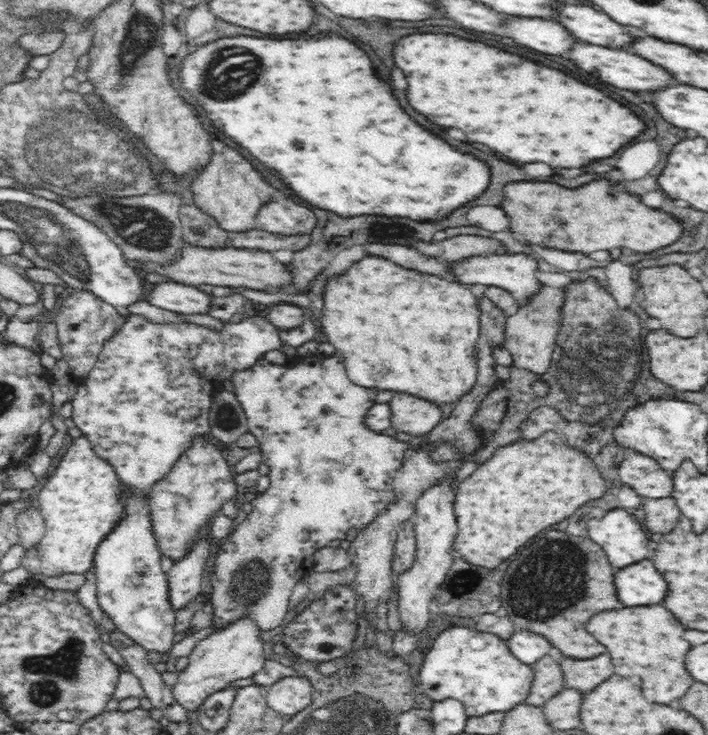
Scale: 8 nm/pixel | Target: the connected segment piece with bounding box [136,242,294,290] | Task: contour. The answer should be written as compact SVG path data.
M185 242L182 258L167 267L150 267L149 264L136 266L141 272L157 272L165 275L176 283L185 285L212 284L212 286L238 286L252 290L266 288L284 288L294 283L294 273L290 272L282 262L272 258L268 251L236 250L236 248L202 248Z

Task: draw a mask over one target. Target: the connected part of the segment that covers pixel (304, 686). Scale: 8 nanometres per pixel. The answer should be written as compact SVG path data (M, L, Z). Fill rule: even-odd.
M286 676L267 687L268 706L281 715L294 716L312 703L313 686L304 676Z

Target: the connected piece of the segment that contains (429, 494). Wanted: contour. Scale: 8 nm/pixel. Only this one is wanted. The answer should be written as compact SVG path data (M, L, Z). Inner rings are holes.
M442 478L416 501L414 515L414 532L416 535L416 556L410 570L395 576L398 589L398 612L400 622L413 629L426 628L428 624L428 606L435 598L437 589L451 570L454 553L454 538L458 534L458 522L455 516L456 484L452 478Z

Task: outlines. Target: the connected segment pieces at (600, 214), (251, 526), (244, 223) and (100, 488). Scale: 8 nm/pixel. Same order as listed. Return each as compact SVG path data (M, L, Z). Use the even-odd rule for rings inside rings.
M596 180L570 190L552 182L512 182L504 186L502 210L510 219L510 230L540 248L590 254L596 250L630 248L634 252L654 252L674 244L682 226L666 212L644 206L628 192L616 192L608 180Z
M315 354L311 358L315 361L307 359L302 364L294 364L290 368L284 365L277 365L268 362L264 357L259 358L252 368L234 372L232 376L232 384L236 390L236 396L240 400L240 405L244 408L247 417L248 431L252 433L256 439L261 453L261 462L269 467L268 477L270 478L270 488L266 492L259 493L257 497L251 500L253 509L250 514L242 516L235 523L235 529L230 533L226 540L219 542L216 546L214 562L211 566L210 579L208 582L208 592L204 592L204 604L210 604L213 610L213 626L216 630L230 626L236 620L248 618L257 630L266 632L274 630L284 622L284 616L288 614L291 607L291 596L294 586L299 583L308 572L312 571L312 556L319 548L328 546L332 540L342 540L350 528L358 528L362 530L366 525L370 524L382 513L386 512L386 507L395 500L395 492L393 489L393 476L396 470L403 465L405 453L411 448L407 443L399 442L394 436L389 436L380 432L370 430L363 421L368 414L368 410L376 404L376 396L380 390L372 388L360 388L359 385L350 382L349 377L344 372L344 361L338 360L338 356L327 356Z
M227 145L221 153L212 152L210 162L192 180L190 189L195 206L213 216L221 230L226 232L248 232L257 228L256 215L278 195L260 171Z
M83 436L74 439L61 458L54 475L46 480L37 495L39 510L45 521L44 536L34 548L25 551L21 561L21 566L34 575L88 572L95 563L99 543L127 518L122 494L130 488L119 479L110 462L95 452L90 441Z

